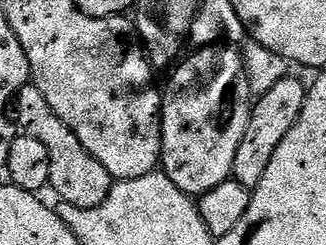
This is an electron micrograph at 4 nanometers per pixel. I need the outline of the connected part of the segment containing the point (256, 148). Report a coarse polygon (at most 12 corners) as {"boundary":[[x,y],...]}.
{"boundary":[[295,76],[253,101],[232,178],[255,190],[308,95]]}

